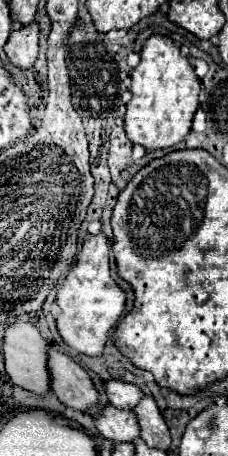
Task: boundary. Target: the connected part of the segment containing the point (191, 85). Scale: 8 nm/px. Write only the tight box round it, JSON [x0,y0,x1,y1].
[124,35,200,151]

